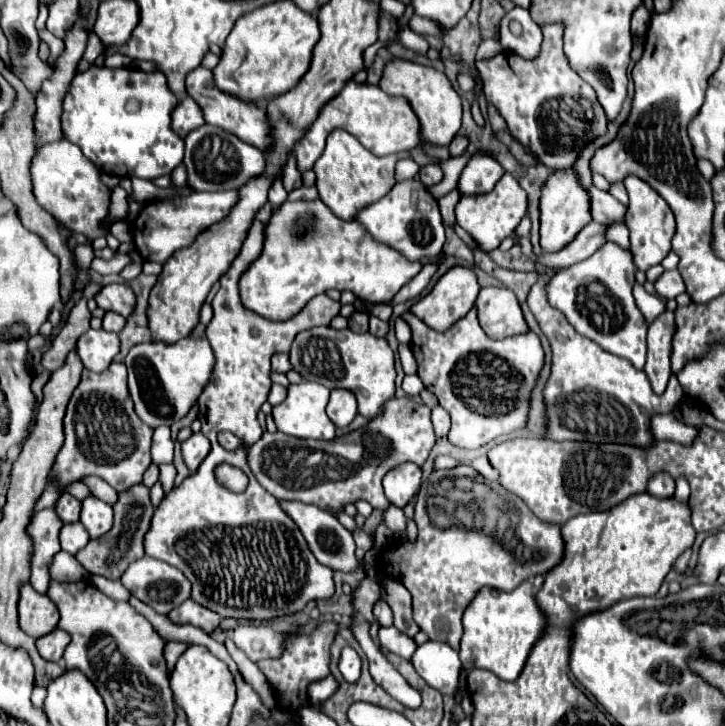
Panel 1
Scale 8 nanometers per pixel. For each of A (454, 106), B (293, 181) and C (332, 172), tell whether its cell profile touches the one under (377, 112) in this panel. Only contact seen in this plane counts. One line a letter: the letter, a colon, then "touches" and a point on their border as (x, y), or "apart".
A: touches (409, 105)
B: touches (296, 165)
C: touches (358, 142)

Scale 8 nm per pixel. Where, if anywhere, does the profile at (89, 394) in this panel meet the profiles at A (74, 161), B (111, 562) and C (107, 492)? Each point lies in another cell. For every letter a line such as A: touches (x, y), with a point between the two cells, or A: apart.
A: apart
B: touches (129, 486)
C: touches (101, 478)

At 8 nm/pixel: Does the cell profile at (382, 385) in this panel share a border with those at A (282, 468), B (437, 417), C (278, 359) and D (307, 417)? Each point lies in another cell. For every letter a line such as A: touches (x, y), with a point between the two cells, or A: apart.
A: touches (381, 408)
B: apart
C: touches (289, 361)
D: touches (318, 382)

